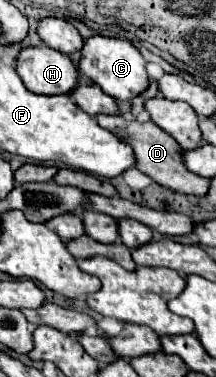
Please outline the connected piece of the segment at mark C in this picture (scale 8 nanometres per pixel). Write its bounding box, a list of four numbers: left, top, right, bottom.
[79,35,149,101]

